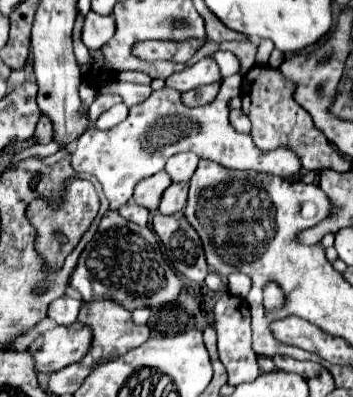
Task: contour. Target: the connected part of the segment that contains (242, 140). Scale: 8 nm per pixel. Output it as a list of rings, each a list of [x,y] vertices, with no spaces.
[[[239,75],[223,79],[215,101],[205,107],[193,109],[181,105],[181,95],[175,89],[163,87],[159,91],[153,91],[147,101],[131,107],[129,117],[121,125],[109,131],[95,129],[91,125],[77,139],[77,149],[71,155],[73,169],[97,177],[105,197],[109,199],[111,209],[119,209],[121,205],[125,205],[131,199],[137,181],[161,171],[165,167],[165,161],[181,151],[193,151],[199,157],[217,161],[229,169],[265,171],[285,179],[297,175],[301,165],[297,165],[297,157],[293,157],[289,149],[261,151],[253,145],[251,135],[237,133],[231,127],[227,103],[241,93],[241,81],[243,79]]]

